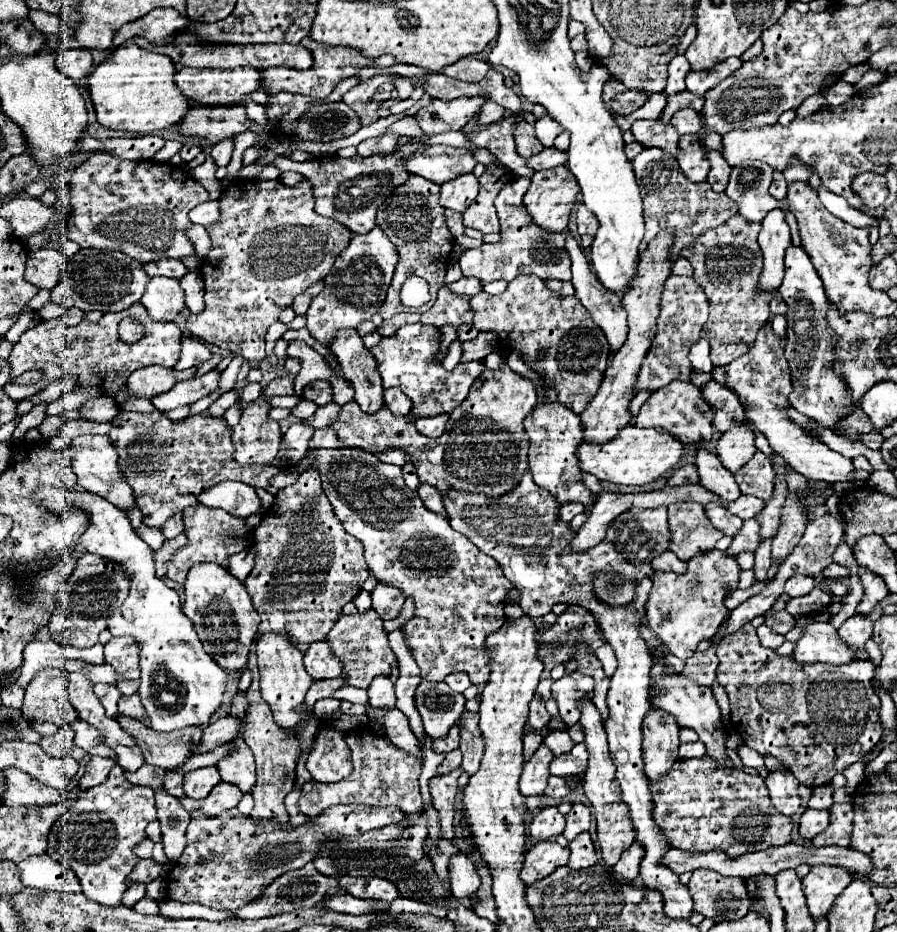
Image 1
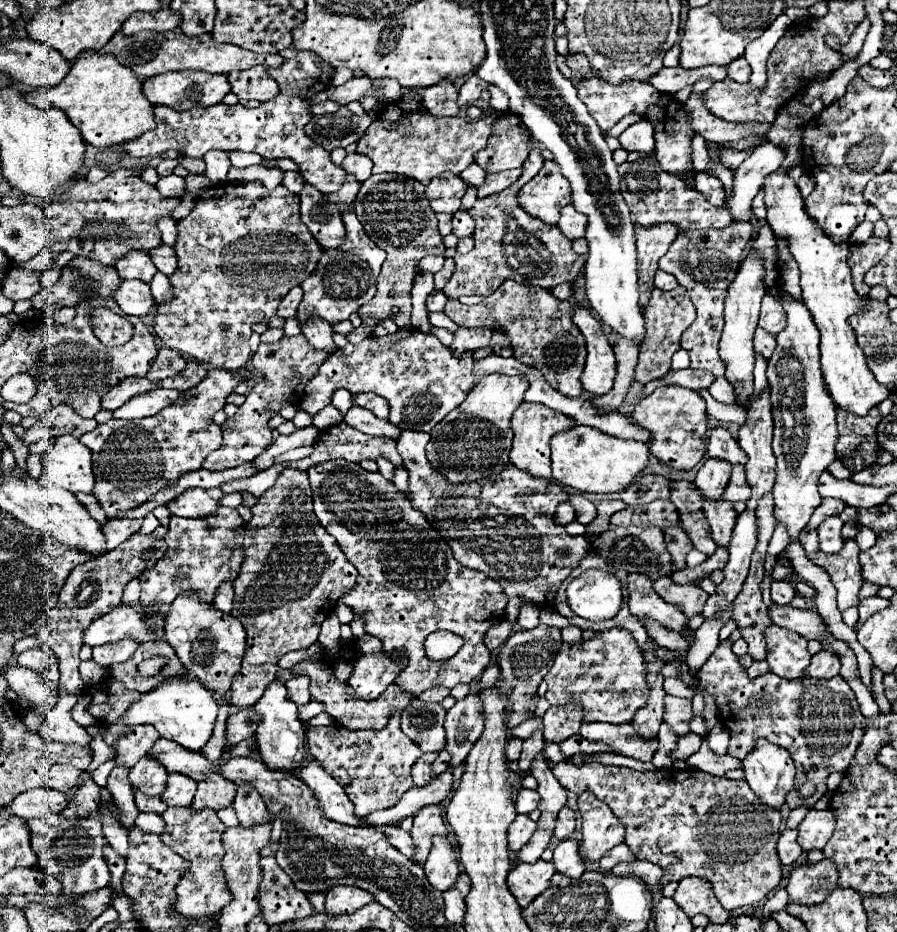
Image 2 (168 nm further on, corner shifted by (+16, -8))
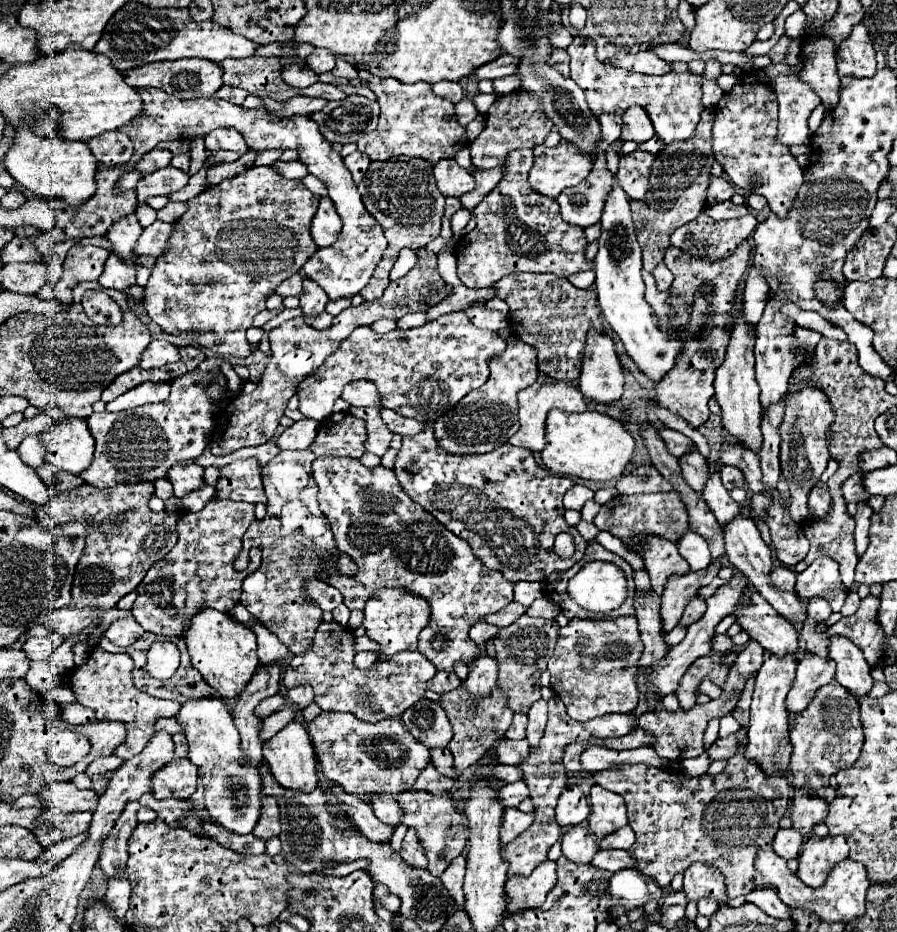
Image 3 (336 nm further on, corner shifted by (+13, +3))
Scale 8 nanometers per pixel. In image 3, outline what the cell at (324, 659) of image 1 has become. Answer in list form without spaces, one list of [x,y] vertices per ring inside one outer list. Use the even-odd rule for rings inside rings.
[[[295,686],[295,688],[289,688],[287,690],[287,698],[291,702],[295,702],[297,706],[301,708],[307,708],[311,702],[313,702],[313,688],[311,686]]]

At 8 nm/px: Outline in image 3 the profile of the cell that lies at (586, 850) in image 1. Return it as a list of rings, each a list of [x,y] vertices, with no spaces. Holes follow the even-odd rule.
[[[571,826],[563,838],[563,856],[567,856],[575,864],[589,864],[597,854],[597,838],[583,826]]]

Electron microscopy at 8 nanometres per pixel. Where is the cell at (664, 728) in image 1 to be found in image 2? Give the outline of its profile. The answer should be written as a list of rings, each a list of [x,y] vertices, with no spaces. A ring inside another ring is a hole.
[[[644,651],[644,661],[648,665],[648,687],[650,695],[642,709],[636,711],[636,717],[632,719],[632,727],[646,739],[654,739],[658,735],[658,729],[662,725],[662,713],[664,713],[664,675],[660,669],[666,665],[666,659],[658,657],[654,651]]]

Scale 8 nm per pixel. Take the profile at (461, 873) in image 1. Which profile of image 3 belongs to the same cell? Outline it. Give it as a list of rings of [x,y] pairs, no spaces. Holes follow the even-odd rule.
[[[403,792],[397,796],[397,802],[405,812],[401,824],[415,828],[419,834],[421,846],[425,848],[425,854],[429,858],[427,870],[435,876],[441,876],[443,870],[451,864],[451,860],[457,858],[467,844],[467,820],[461,812],[457,812],[453,800],[447,794],[435,796],[429,792]]]

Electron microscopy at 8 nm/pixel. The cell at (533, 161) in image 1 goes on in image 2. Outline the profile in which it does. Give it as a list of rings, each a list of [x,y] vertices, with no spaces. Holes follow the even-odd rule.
[[[512,169],[512,171],[500,171],[500,173],[486,175],[486,181],[476,187],[478,197],[490,197],[490,195],[504,191],[506,187],[510,187],[520,177],[520,173],[522,173],[520,169]]]

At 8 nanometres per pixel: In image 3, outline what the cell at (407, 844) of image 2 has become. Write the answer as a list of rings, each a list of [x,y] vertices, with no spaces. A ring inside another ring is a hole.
[[[371,798],[371,806],[375,810],[375,816],[389,826],[397,826],[403,818],[403,810],[395,798]]]

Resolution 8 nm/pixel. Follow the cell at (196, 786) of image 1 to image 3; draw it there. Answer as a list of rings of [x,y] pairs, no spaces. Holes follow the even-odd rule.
[[[175,758],[151,778],[155,798],[189,798],[197,790],[197,768],[187,758]]]

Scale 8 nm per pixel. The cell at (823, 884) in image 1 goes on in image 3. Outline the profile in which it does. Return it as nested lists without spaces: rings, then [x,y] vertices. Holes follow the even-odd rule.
[[[811,836],[803,852],[799,856],[799,870],[797,876],[811,888],[819,888],[825,884],[831,870],[837,866],[837,862],[845,860],[849,854],[849,846],[843,836],[825,836],[815,838]]]

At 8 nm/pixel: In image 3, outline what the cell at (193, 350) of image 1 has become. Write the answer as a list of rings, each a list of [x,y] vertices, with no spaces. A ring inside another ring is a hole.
[[[151,340],[151,346],[145,350],[139,366],[141,368],[159,368],[159,366],[165,366],[165,364],[173,364],[177,362],[181,356],[179,356],[179,348],[167,340]]]

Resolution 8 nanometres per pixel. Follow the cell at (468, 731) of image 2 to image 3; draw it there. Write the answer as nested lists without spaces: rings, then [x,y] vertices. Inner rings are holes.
[[[481,654],[471,662],[469,666],[469,678],[463,680],[463,688],[473,696],[473,698],[485,698],[491,694],[491,688],[495,686],[497,680],[497,662],[489,658],[487,654]]]

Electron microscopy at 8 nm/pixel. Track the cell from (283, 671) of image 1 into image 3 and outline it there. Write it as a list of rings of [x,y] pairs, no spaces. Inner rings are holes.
[[[289,722],[281,728],[271,740],[263,744],[263,758],[269,766],[275,780],[285,788],[297,790],[313,790],[317,786],[317,768],[315,768],[315,752],[309,740],[309,734],[301,722]]]

